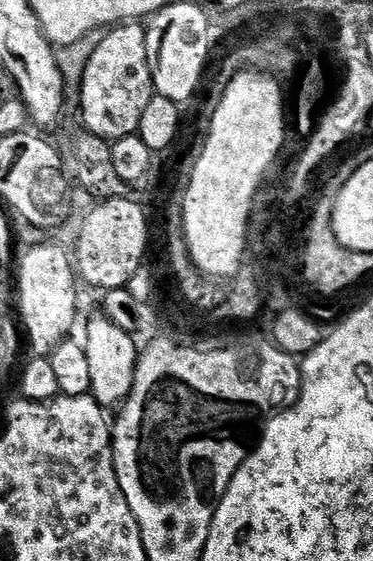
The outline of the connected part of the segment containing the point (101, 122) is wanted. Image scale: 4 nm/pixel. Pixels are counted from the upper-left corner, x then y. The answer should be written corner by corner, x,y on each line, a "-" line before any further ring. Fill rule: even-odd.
129,21
107,31
99,46
92,52
85,64
85,72
79,79
80,108
85,131
98,138
113,140
137,133
140,117
155,95
154,81
151,80
150,65
147,62
146,29
143,23

